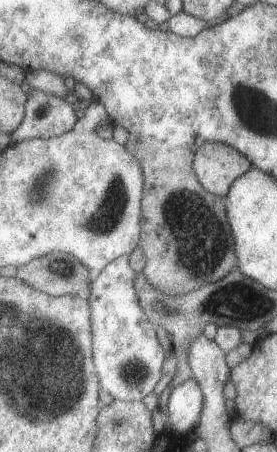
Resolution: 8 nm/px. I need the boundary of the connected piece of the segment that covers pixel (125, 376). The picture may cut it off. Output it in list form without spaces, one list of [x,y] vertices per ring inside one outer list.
[[[124,255],[107,265],[92,283],[94,347],[102,387],[115,400],[143,401],[151,395],[163,379],[163,365],[167,361],[165,347],[159,341],[157,325],[145,309],[139,289],[139,272],[132,263],[132,255]]]

